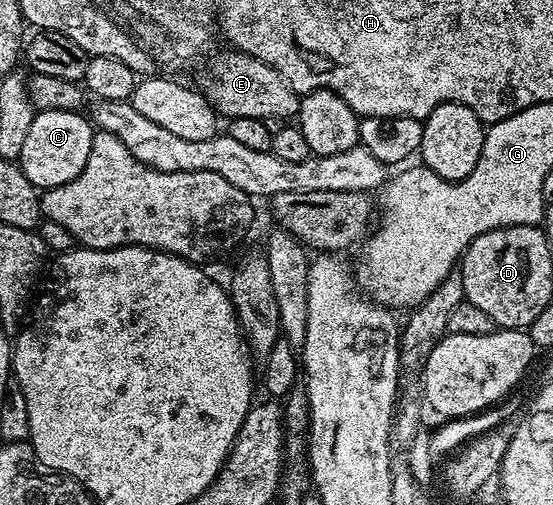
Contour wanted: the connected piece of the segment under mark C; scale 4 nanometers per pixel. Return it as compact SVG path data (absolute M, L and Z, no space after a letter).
M47 110L37 112L31 122L31 131L27 134L19 167L25 177L39 190L63 186L63 182L71 182L87 166L87 158L93 149L94 125L88 119L84 120L81 112L64 112L63 110Z

